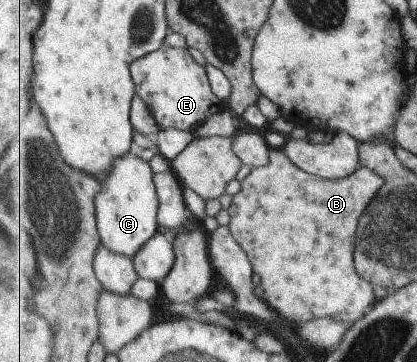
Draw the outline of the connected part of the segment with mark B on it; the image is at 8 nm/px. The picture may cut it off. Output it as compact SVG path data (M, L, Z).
M283 147L270 148L269 165L265 165L265 167L253 167L249 175L241 182L242 188L238 194L234 195L233 206L228 210L231 215L230 231L235 237L235 240L243 247L245 253L247 253L254 273L261 277L260 286L263 289L261 299L265 299L285 321L297 325L309 323L312 319L333 317L334 319L339 319L339 321L345 321L348 325L353 325L376 305L377 301L375 300L373 284L363 279L360 273L357 273L357 269L355 269L355 235L357 235L357 229L359 229L357 225L359 225L361 215L365 214L365 209L369 207L369 203L372 203L373 199L376 199L379 189L383 187L383 182L383 179L377 173L373 173L367 167L360 167L360 169L357 169L356 174L339 180L322 179L321 177L310 175L289 159Z

